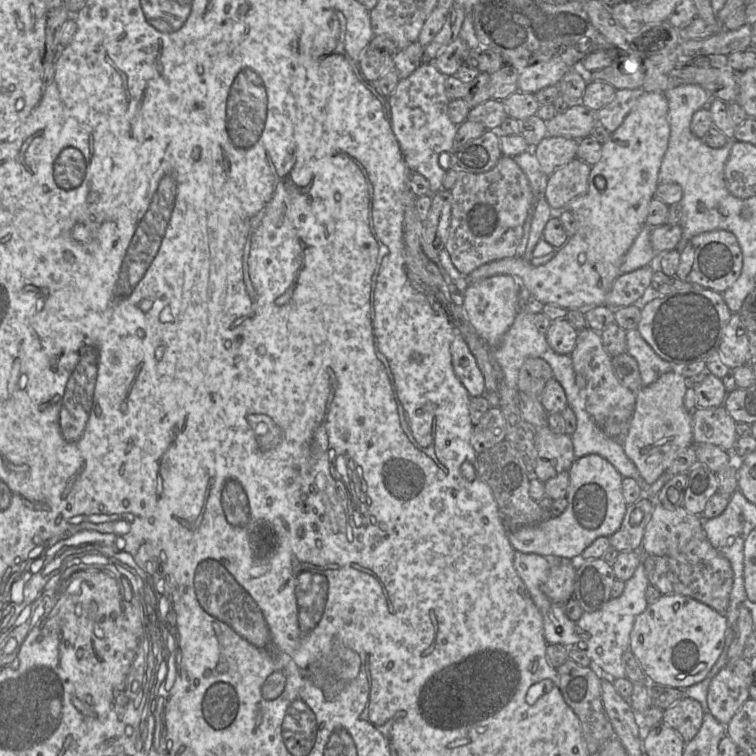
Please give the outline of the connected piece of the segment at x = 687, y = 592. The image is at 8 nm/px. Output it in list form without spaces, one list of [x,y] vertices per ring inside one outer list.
[[[707,538],[691,540],[674,555],[646,556],[643,564],[649,583],[662,595],[688,596],[725,614],[733,586],[733,570],[729,560]]]

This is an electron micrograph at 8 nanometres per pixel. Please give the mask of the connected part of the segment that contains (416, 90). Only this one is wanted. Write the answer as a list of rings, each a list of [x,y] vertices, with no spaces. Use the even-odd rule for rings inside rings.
[[[423,62],[412,74],[400,79],[393,93],[388,97],[391,112],[391,125],[400,150],[410,172],[423,175],[430,184],[430,195],[442,188],[447,172],[440,166],[439,155],[456,150],[454,137],[457,126],[448,116],[450,99],[445,92],[446,75],[441,73],[433,62]]]

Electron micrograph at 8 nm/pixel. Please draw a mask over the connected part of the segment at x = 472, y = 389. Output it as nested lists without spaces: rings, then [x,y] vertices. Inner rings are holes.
[[[457,331],[451,343],[451,356],[454,373],[469,396],[471,398],[483,396],[485,393],[484,376],[467,342]]]

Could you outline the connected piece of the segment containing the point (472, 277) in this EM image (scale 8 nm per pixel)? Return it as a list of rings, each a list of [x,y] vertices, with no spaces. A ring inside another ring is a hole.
[[[644,92],[623,123],[611,134],[609,140],[602,144],[601,158],[591,167],[587,193],[570,201],[565,208],[575,218],[576,233],[556,250],[556,255],[549,262],[534,266],[520,256],[496,260],[480,266],[465,276],[463,286],[498,274],[511,275],[521,278],[531,296],[543,304],[553,304],[566,310],[577,309],[584,314],[593,307],[604,305],[607,293],[621,274],[620,266],[625,254],[646,225],[648,207],[659,185],[659,170],[670,137],[668,108],[664,93]],[[596,176],[605,178],[604,190],[596,188],[594,184]]]

